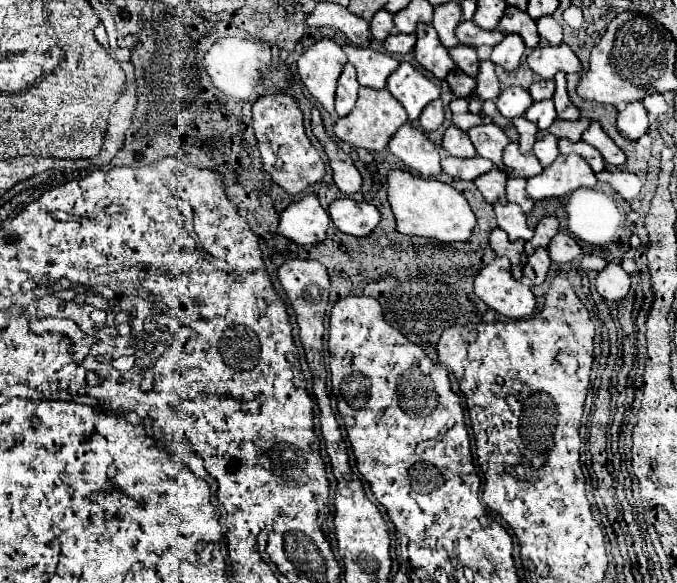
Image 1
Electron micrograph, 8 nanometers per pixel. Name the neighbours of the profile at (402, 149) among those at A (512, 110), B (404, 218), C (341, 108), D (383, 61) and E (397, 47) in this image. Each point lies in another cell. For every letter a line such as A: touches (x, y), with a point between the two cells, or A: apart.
A: apart
B: touches (418, 175)
C: apart
D: apart
E: apart

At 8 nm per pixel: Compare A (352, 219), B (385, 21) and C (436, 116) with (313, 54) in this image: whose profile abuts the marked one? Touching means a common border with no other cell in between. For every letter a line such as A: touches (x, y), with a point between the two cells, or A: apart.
A: apart
B: apart
C: apart

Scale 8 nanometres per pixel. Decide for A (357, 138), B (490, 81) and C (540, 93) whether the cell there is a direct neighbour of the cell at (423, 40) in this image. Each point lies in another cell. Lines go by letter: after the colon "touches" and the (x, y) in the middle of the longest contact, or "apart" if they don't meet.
A: apart
B: apart
C: apart

